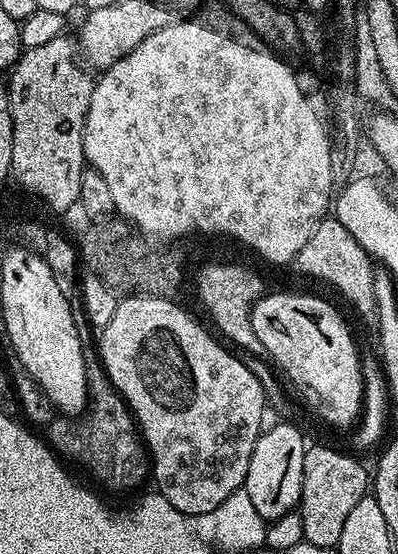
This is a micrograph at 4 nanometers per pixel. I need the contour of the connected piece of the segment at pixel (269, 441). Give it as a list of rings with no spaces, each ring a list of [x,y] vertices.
[[[274,424],[258,437],[252,450],[252,462],[248,462],[248,474],[244,485],[256,514],[264,521],[272,521],[295,511],[302,499],[304,478],[304,454],[307,445],[302,444],[302,432],[294,424]]]

